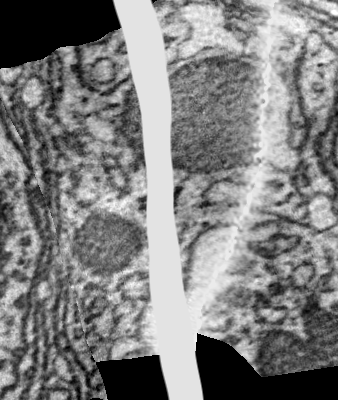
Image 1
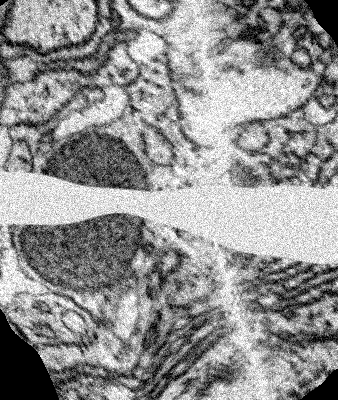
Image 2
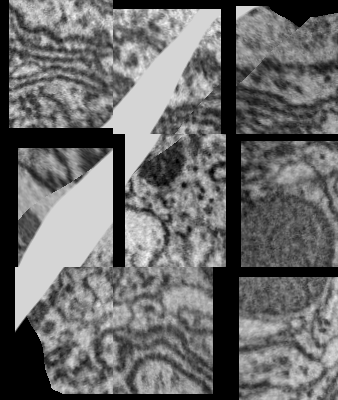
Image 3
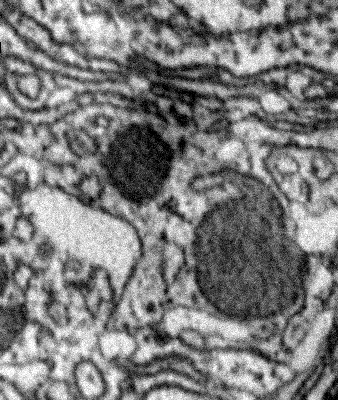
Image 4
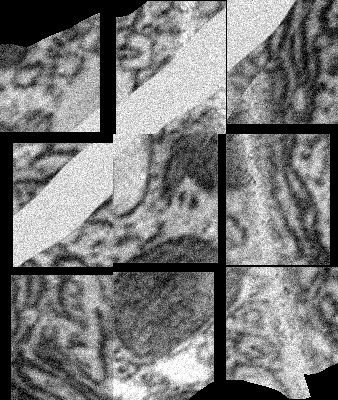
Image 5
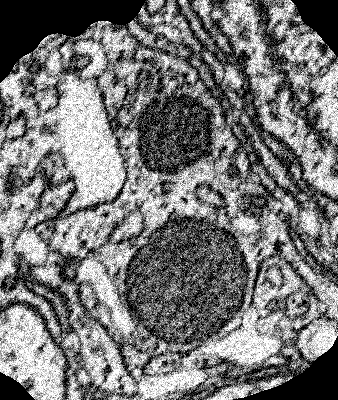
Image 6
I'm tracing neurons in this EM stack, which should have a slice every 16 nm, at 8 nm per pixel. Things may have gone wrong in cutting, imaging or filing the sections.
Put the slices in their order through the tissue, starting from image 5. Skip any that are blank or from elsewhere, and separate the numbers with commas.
5, 6, 4, 1, 2, 3

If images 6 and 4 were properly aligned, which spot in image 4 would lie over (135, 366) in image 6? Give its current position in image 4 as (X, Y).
(274, 354)

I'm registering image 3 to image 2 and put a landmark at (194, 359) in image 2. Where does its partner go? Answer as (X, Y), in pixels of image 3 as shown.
(261, 94)

